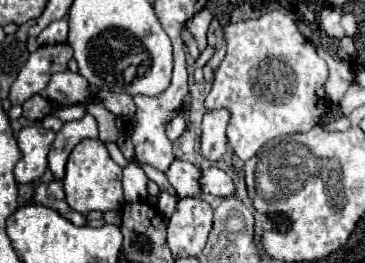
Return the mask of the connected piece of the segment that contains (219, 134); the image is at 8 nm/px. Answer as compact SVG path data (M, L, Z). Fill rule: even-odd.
M219 108L217 112L207 112L203 116L201 154L209 162L221 160L227 150L227 136L225 136L227 124L229 124L229 112L225 112L225 108Z

